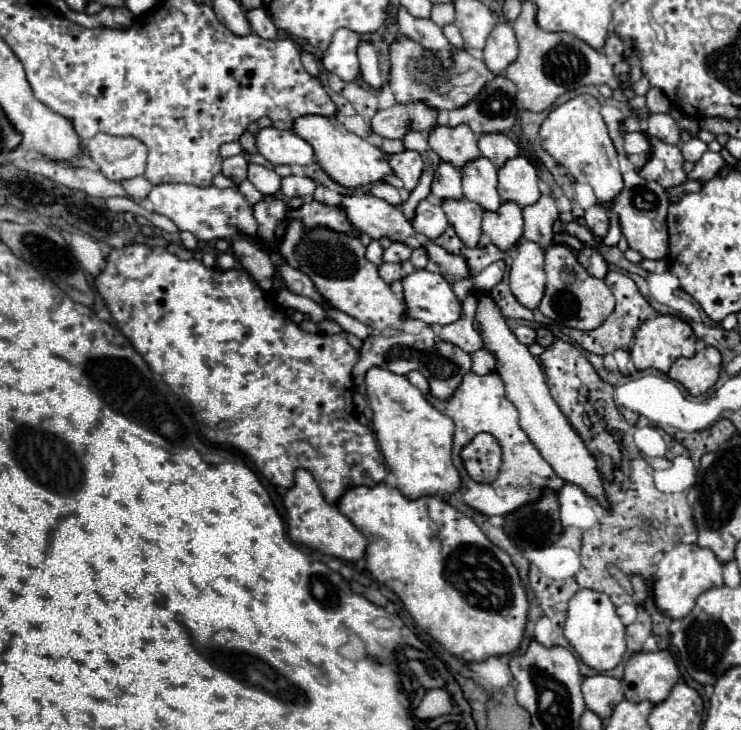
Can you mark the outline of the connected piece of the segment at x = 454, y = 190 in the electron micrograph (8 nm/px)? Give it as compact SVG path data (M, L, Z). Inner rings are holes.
M440 162L432 180L432 194L440 200L462 198L460 188L460 170L450 162Z

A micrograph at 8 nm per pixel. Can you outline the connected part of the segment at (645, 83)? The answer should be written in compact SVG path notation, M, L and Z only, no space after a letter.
M643 76L640 80L638 80L638 82L635 83L631 81L627 81L625 83L618 81L618 83L620 84L620 88L629 87L633 90L636 90L636 96L645 96L650 89L649 80L645 76Z

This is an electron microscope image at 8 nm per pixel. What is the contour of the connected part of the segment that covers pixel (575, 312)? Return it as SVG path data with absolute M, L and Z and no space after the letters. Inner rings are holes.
M552 244L546 248L546 262L544 262L546 274L546 290L544 298L538 306L538 310L570 328L578 330L594 330L594 326L600 326L608 314L614 310L614 296L610 288L604 284L604 280L598 280L590 276L584 266L578 262L574 250L566 244Z

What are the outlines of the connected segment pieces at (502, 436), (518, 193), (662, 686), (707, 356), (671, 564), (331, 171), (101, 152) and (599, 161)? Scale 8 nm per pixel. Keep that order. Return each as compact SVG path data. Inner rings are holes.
M410 372L408 378L410 378L410 382L414 386L418 386L424 392L428 402L436 410L440 410L442 414L450 416L452 422L454 422L456 432L454 432L454 444L452 444L452 462L458 468L460 478L462 478L460 494L462 494L464 502L470 508L474 508L474 510L478 510L478 512L482 512L486 516L504 516L510 510L514 510L514 508L518 508L518 506L522 506L526 502L534 502L534 498L538 498L538 494L542 492L544 486L560 490L560 486L564 482L554 474L552 466L540 456L536 446L528 440L524 430L520 428L518 410L506 398L504 384L502 384L502 378L498 376L498 372L492 372L492 374L486 374L486 376L478 376L474 372L466 374L466 378L462 378L462 386L456 390L456 394L454 394L454 398L450 402L442 402L442 400L430 396L428 382L426 382L426 378L422 374ZM478 432L490 432L492 436L498 438L498 442L502 446L502 468L500 468L500 474L498 474L494 484L478 484L478 482L474 482L466 474L466 470L464 470L464 466L460 462L462 446L468 444Z
M516 156L498 168L498 194L502 200L512 200L520 208L540 198L536 168L528 158Z
M670 650L634 652L624 670L624 694L630 702L650 700L658 704L666 700L672 686L678 684L680 672Z
M706 346L698 350L692 358L678 358L672 364L668 376L672 380L678 380L692 396L700 396L716 384L720 362L720 352L714 346Z
M676 544L672 550L664 552L656 566L654 602L670 618L684 618L694 608L698 594L722 584L722 562L710 548L702 548L698 544Z
M306 116L298 118L294 124L294 130L314 146L314 154L318 164L324 168L324 172L338 182L344 188L362 188L362 186L374 186L384 182L386 176L392 174L392 168L388 160L382 156L384 152L370 142L362 140L360 136L348 132L336 118L326 118L326 116Z
M96 134L88 140L88 152L108 180L120 182L142 176L146 170L148 148L138 138Z
M580 94L550 110L540 126L540 142L542 148L560 166L564 166L576 182L586 182L592 186L600 204L608 204L618 194L618 190L622 190L618 152L612 144L612 138L600 114L600 104L594 96Z

